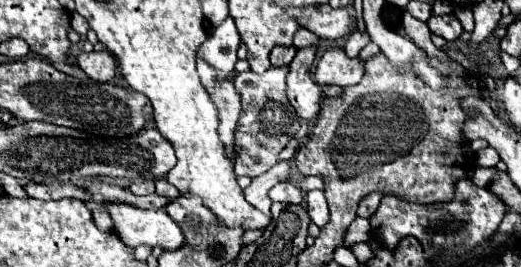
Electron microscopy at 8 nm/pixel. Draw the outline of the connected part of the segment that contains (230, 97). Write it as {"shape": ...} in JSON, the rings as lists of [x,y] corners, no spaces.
{"shape":[[[196,57],[196,69],[204,89],[218,109],[218,137],[224,145],[224,155],[228,159],[234,159],[234,131],[242,115],[242,101],[234,87],[236,73],[228,79],[218,79],[216,71],[202,57]]]}

